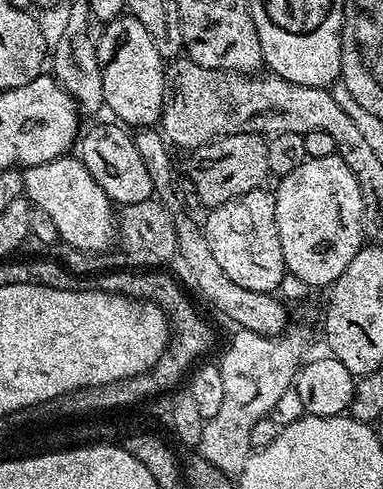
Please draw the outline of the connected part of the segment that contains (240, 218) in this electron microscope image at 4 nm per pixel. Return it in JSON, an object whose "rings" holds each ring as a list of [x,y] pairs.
{"rings":[[[264,188],[248,191],[221,206],[207,211],[208,219],[202,222],[202,233],[214,252],[214,260],[222,272],[242,288],[267,294],[279,291],[280,281],[286,278],[282,240],[278,236],[276,196]]]}

